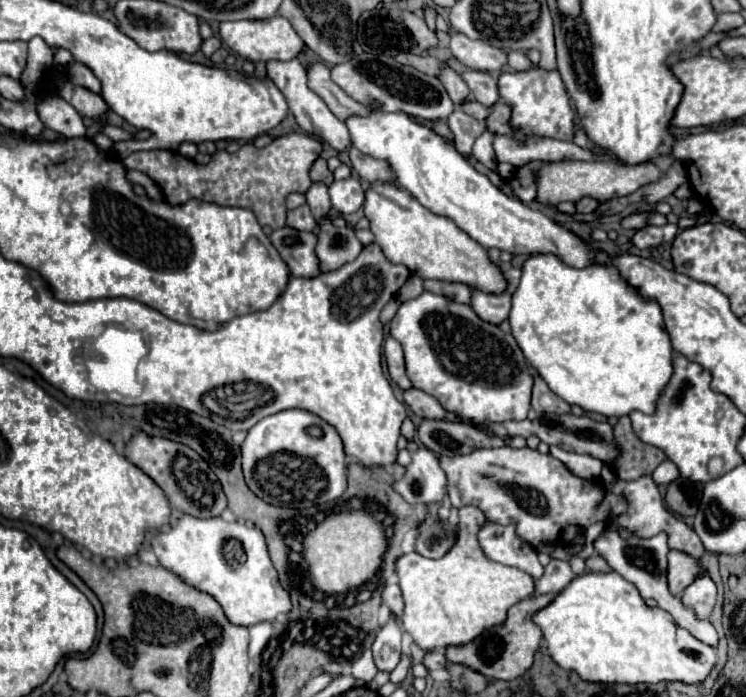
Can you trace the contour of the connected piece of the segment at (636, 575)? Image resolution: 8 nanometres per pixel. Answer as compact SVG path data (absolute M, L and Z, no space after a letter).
M603 531L595 541L593 541L593 547L595 551L613 567L613 571L617 571L625 581L633 583L637 587L637 591L641 593L643 599L655 599L657 605L665 611L669 611L673 615L673 619L677 621L679 627L687 629L695 639L711 645L711 647L717 647L719 645L719 637L717 637L717 631L715 627L709 623L709 621L699 621L695 619L693 611L689 607L685 607L681 603L679 597L671 595L669 589L667 589L667 553L669 553L669 545L667 545L667 535L665 533L659 533L651 539L641 539L641 537L629 537L629 539L623 539L619 537L617 531Z

